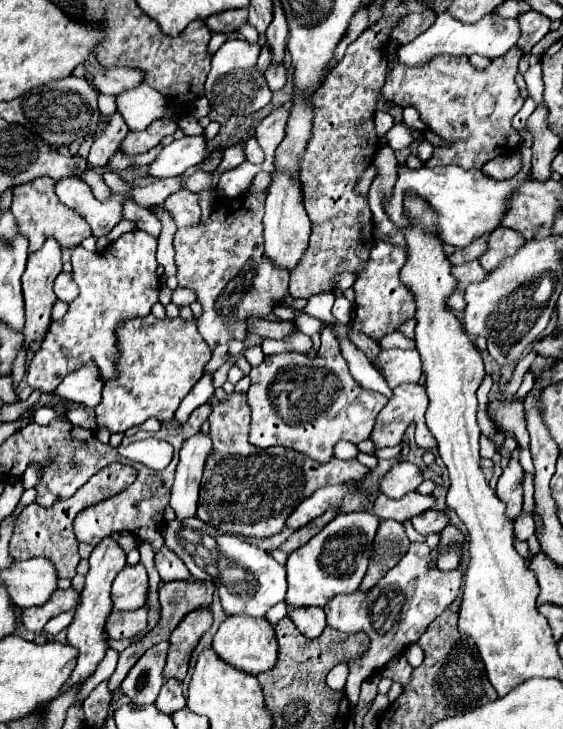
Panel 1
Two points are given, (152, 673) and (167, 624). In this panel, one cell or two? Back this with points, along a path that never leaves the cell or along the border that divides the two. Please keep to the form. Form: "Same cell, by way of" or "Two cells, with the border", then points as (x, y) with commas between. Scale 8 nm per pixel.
Two cells, with the border (120, 688), (122, 681), (130, 672), (130, 669), (138, 662), (138, 659), (148, 649), (154, 648), (154, 645), (168, 640)

